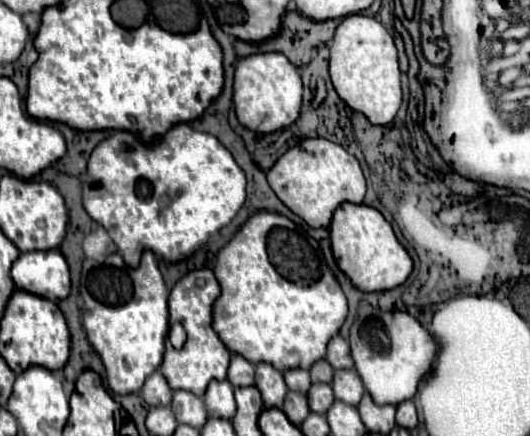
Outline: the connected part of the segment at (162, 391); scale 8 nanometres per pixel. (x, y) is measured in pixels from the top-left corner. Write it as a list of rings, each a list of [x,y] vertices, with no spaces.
[[[158,370],[146,378],[140,394],[148,406],[170,406],[172,402],[172,388]]]

